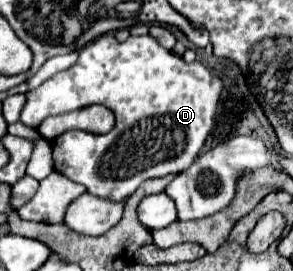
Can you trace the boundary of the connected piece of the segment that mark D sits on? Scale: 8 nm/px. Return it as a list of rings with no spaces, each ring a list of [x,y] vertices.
[[[103,34],[103,36],[99,36],[97,40],[89,42],[89,44],[79,52],[79,58],[77,58],[77,62],[75,62],[71,68],[67,68],[67,70],[63,70],[63,72],[57,72],[55,76],[51,76],[49,80],[45,80],[39,88],[35,88],[33,92],[27,94],[27,104],[25,104],[21,122],[23,122],[25,126],[29,126],[29,128],[36,129],[47,116],[51,116],[51,114],[63,114],[61,110],[55,112],[55,108],[69,108],[69,110],[65,110],[65,112],[71,112],[71,110],[79,110],[81,106],[103,104],[103,106],[107,106],[109,110],[113,110],[113,114],[115,114],[115,128],[113,128],[111,132],[107,132],[107,134],[91,134],[91,132],[83,132],[83,130],[69,130],[69,132],[63,132],[61,136],[57,136],[57,138],[53,140],[53,162],[55,162],[55,170],[57,170],[57,172],[61,172],[63,176],[67,176],[67,178],[73,180],[73,182],[85,184],[91,194],[105,196],[105,198],[109,198],[109,200],[125,200],[127,196],[131,196],[131,194],[139,188],[141,182],[149,180],[149,178],[161,178],[161,176],[165,176],[165,174],[179,174],[179,172],[187,170],[187,168],[193,164],[193,160],[197,158],[199,150],[203,148],[203,144],[205,144],[205,140],[207,140],[207,136],[209,136],[209,132],[211,132],[211,128],[213,128],[213,118],[215,118],[215,110],[217,110],[221,92],[223,92],[223,80],[221,80],[219,76],[213,76],[205,64],[201,64],[201,62],[197,62],[197,60],[187,64],[179,54],[175,54],[175,52],[163,48],[163,46],[161,46],[153,36],[149,36],[149,34],[147,34],[147,36],[129,36],[125,42],[117,42],[113,34]]]

